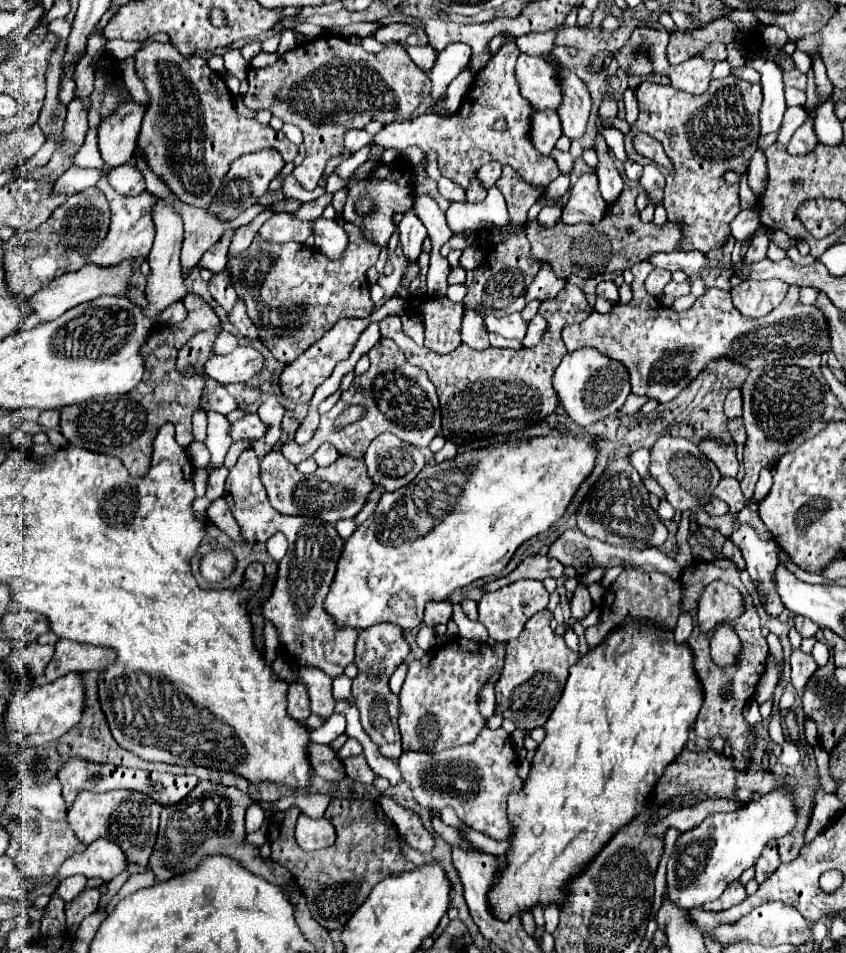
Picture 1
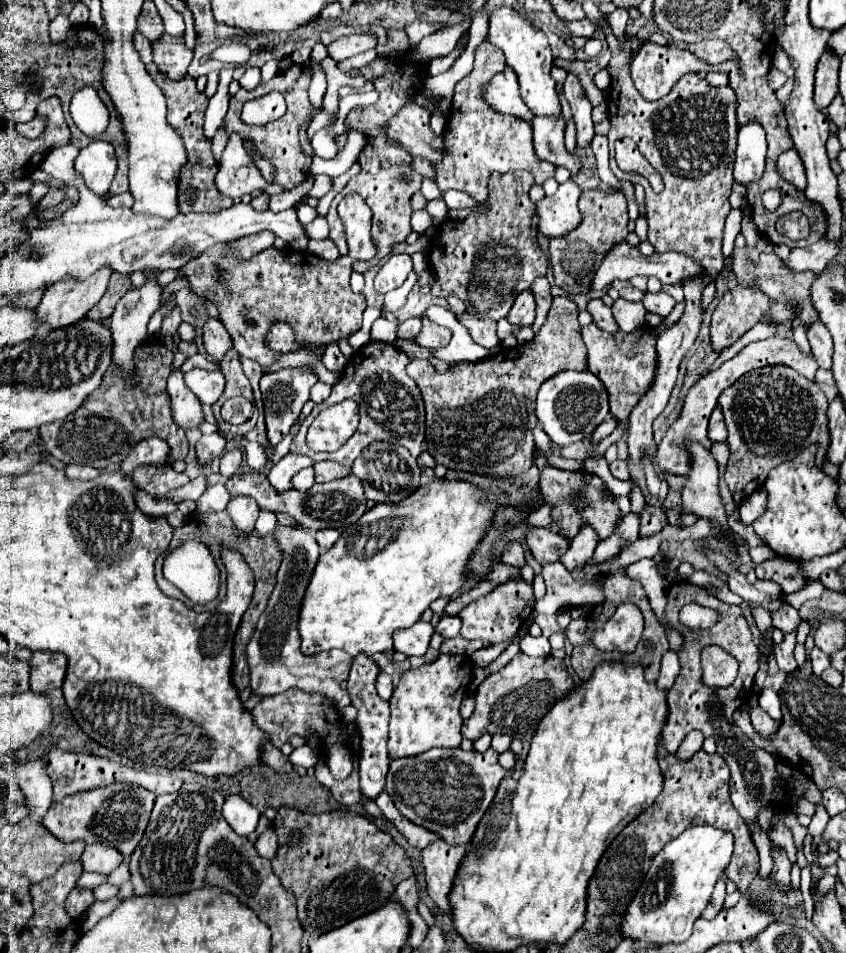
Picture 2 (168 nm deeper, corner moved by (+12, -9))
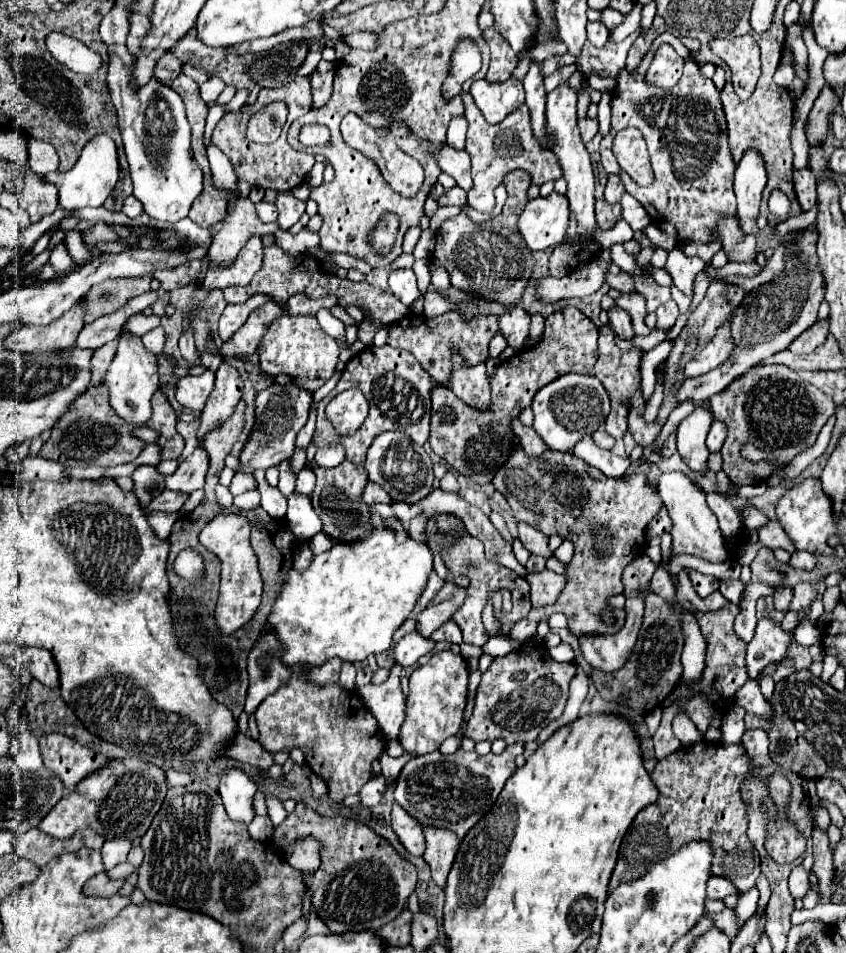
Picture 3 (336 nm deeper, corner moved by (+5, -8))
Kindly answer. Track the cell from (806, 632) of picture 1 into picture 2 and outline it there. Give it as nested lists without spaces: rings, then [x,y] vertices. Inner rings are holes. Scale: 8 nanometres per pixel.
[[[786,605],[784,609],[772,613],[772,625],[780,629],[784,635],[796,631],[800,623],[802,623],[802,617],[798,615],[798,611],[792,605]]]

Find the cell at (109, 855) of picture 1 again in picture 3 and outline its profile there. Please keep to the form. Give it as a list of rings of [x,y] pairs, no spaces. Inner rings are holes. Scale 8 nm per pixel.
[[[123,838],[107,840],[105,846],[101,848],[101,856],[103,856],[105,870],[111,870],[113,866],[125,862],[129,850],[131,850],[131,840],[123,840]]]

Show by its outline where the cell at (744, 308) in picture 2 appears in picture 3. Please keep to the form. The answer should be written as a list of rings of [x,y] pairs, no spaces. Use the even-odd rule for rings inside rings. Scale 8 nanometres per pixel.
[[[729,320],[717,330],[717,334],[711,338],[711,342],[693,358],[685,364],[685,378],[695,378],[701,374],[707,374],[709,370],[717,368],[731,356],[733,352],[733,338],[731,338],[731,328]]]

